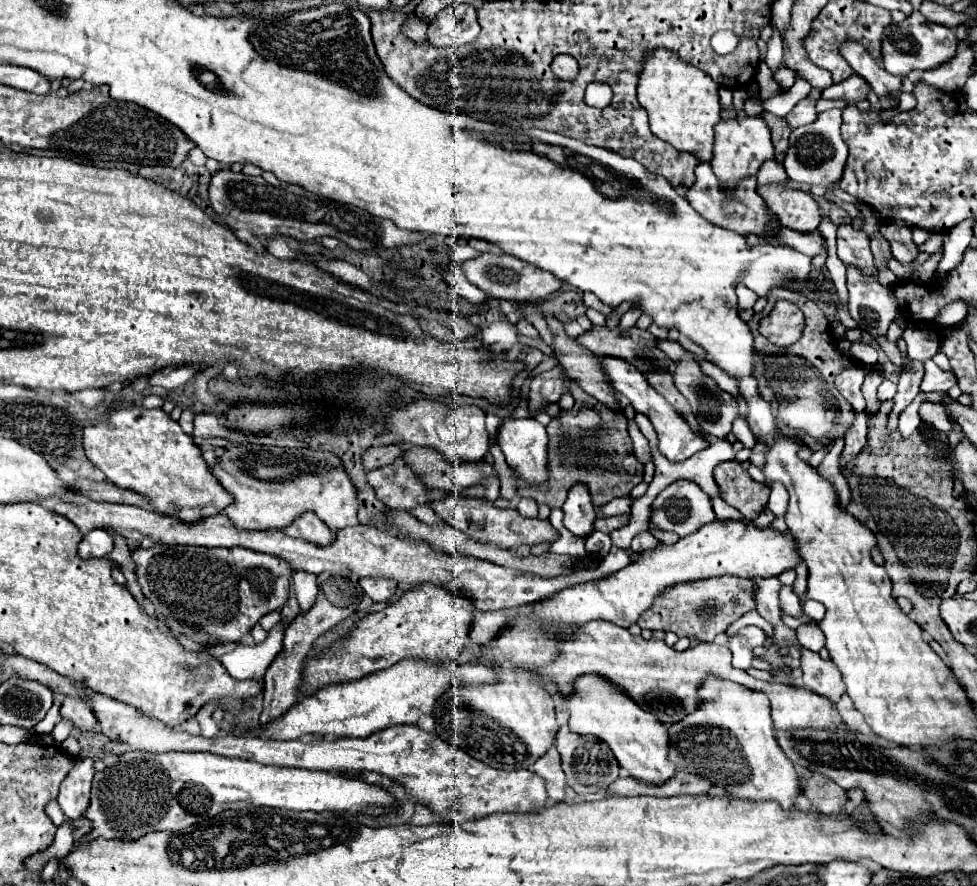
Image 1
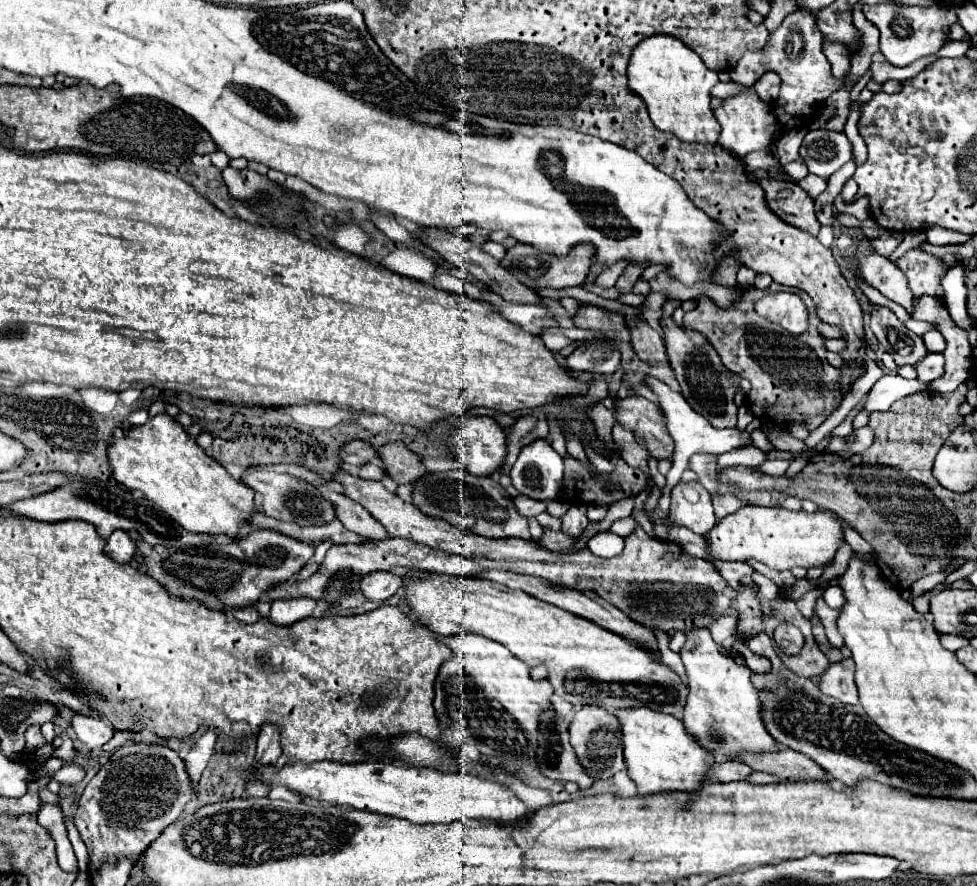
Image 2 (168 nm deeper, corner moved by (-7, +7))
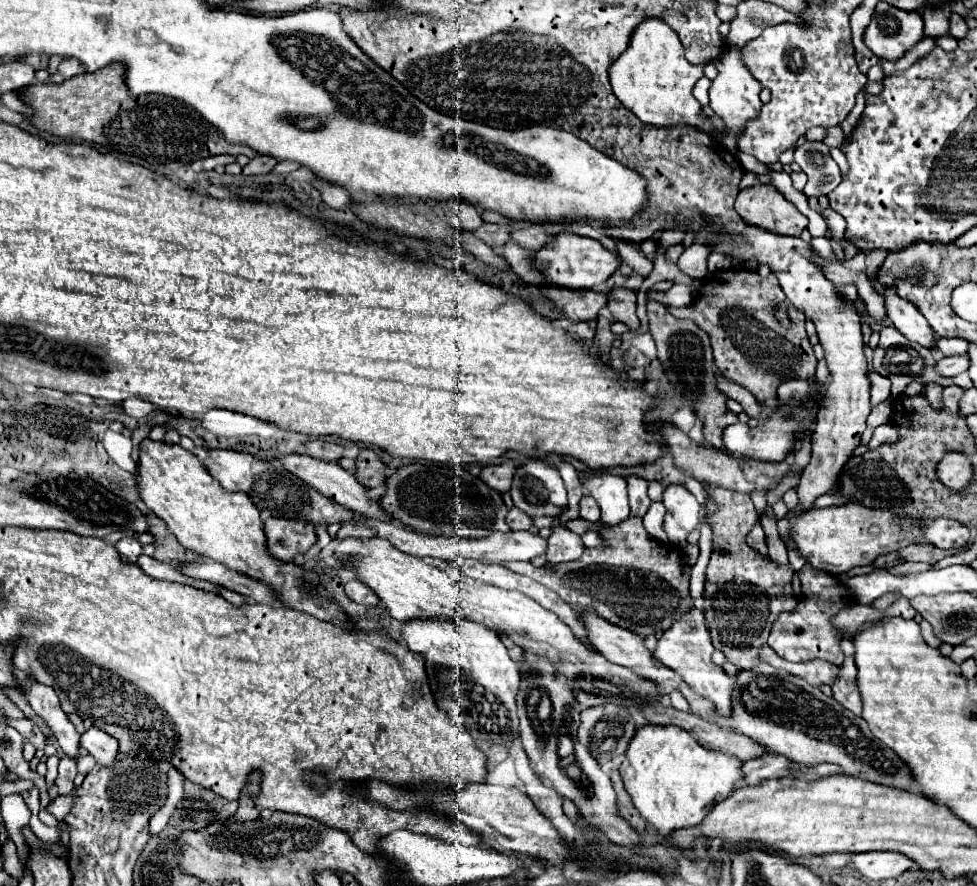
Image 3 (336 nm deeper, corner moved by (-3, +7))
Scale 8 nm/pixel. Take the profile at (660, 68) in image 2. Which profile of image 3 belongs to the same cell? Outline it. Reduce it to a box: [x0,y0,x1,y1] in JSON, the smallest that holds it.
[609,19,715,135]

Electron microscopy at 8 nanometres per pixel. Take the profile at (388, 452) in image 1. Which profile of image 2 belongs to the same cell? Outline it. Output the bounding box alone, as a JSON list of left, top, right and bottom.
[339,441,377,465]

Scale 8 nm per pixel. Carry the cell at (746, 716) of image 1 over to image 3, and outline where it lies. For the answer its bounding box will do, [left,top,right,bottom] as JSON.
[653,609,737,717]

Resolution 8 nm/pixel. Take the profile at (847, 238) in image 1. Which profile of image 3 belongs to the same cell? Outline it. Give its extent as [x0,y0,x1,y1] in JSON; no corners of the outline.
[883,285,935,349]

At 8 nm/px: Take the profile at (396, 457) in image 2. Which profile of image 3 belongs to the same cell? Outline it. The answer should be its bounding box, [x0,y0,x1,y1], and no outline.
[355,449,387,489]

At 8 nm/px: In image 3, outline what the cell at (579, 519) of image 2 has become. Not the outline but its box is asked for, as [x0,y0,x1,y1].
[547,525,583,565]

